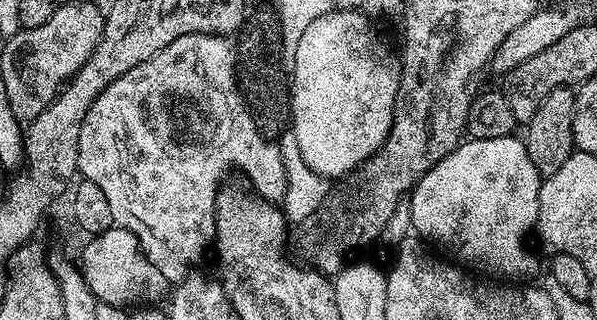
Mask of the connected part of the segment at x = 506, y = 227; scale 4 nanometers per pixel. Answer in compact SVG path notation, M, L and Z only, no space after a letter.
M521 136L463 140L462 144L444 155L444 159L440 159L440 163L428 170L410 190L408 200L412 211L412 230L431 246L439 245L440 248L447 249L451 253L449 256L459 266L483 278L493 279L498 283L529 282L529 277L538 269L538 261L530 250L530 237L532 241L532 234L538 223L542 183L543 178L538 176L532 165Z

